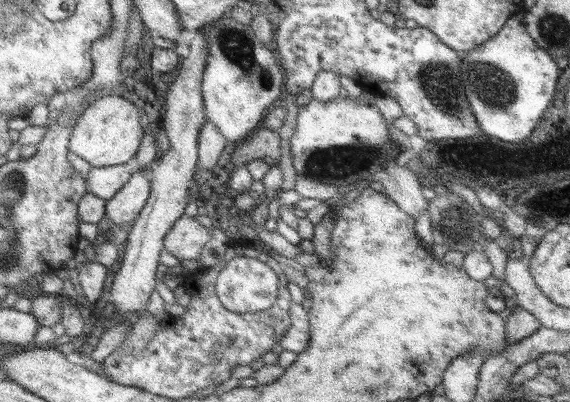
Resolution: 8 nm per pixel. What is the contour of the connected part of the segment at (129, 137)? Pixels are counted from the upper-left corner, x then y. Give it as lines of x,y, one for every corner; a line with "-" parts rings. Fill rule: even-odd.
117,93
102,97
87,108
76,123
71,152
85,158
96,168
121,165
134,159
140,142
143,142
141,111
131,100

